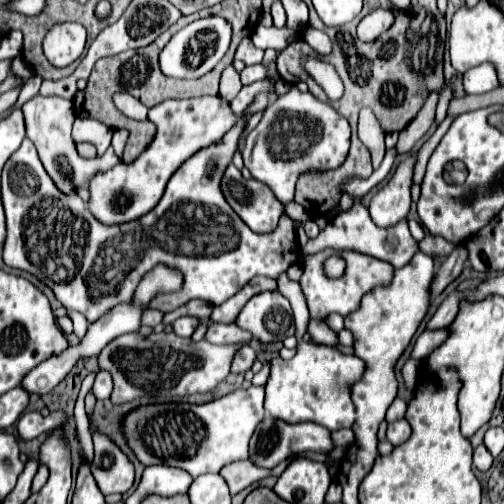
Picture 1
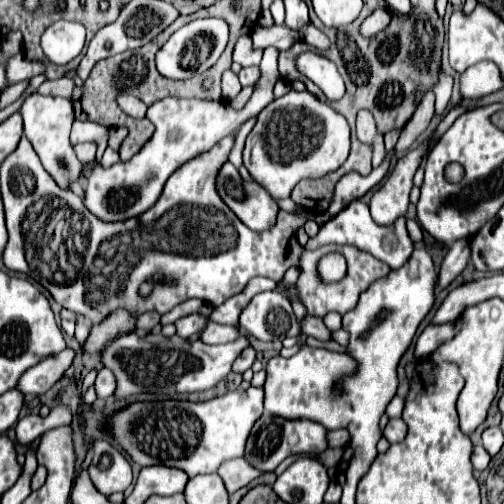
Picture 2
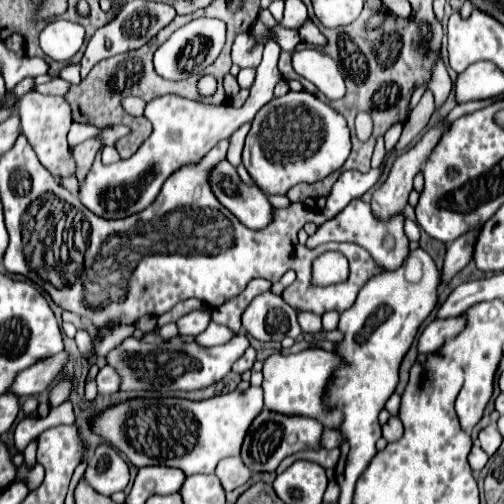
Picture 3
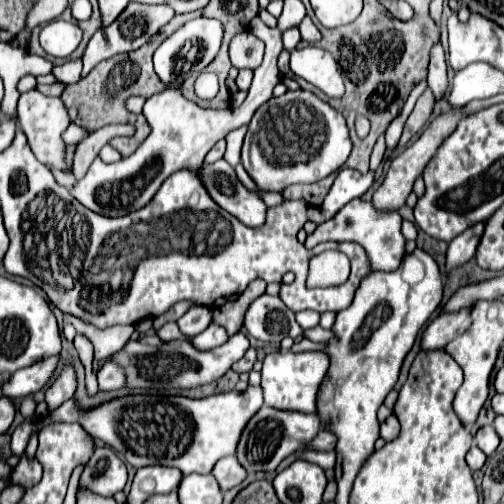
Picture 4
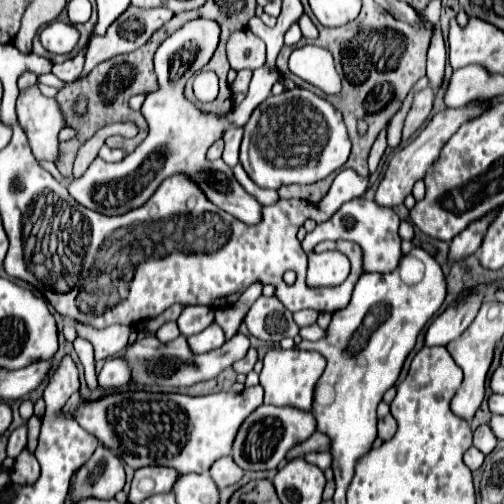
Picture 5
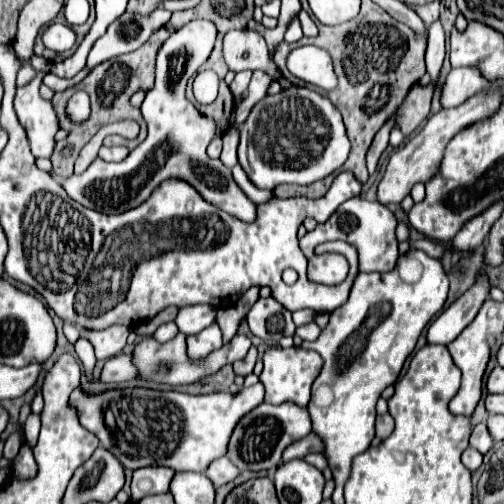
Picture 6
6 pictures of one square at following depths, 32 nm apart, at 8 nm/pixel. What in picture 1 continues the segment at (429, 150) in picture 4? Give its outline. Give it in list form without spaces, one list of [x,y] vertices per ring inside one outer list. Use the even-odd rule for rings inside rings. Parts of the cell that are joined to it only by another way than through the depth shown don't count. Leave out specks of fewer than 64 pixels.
[[[416,154],[406,158],[398,166],[392,180],[372,198],[370,216],[376,226],[390,228],[408,216],[410,206],[412,206],[410,186],[412,186],[414,162],[416,162]]]

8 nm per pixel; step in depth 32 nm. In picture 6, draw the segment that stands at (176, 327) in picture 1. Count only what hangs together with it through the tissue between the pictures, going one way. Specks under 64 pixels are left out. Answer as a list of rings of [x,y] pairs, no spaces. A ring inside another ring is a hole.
[[[200,304],[200,306],[184,306],[178,312],[176,318],[176,326],[182,334],[190,336],[190,334],[198,334],[202,332],[206,326],[210,326],[216,318],[216,310],[212,306]]]

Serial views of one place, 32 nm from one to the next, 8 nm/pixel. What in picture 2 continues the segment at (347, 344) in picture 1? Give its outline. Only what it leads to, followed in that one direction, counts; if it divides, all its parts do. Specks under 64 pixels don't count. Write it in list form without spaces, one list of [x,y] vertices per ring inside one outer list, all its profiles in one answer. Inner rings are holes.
[[[343,329],[332,332],[332,347],[329,350],[345,353],[348,340],[349,334]]]

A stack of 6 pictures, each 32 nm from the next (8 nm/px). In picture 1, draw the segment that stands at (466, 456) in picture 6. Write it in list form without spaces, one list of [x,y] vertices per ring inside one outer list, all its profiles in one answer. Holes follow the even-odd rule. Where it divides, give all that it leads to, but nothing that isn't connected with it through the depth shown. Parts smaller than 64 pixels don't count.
[[[480,444],[476,450],[474,450],[474,466],[482,472],[490,470],[494,464],[494,456],[488,452],[488,448],[484,444]]]

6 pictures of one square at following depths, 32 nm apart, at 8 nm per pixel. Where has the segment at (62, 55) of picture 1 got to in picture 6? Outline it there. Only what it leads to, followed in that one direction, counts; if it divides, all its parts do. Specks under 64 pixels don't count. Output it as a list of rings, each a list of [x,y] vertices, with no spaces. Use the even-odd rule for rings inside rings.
[[[54,22],[42,32],[42,42],[54,52],[66,52],[76,44],[76,32],[68,24]]]

